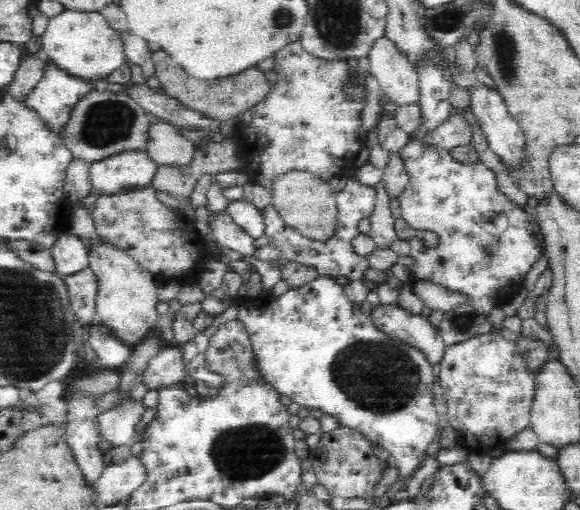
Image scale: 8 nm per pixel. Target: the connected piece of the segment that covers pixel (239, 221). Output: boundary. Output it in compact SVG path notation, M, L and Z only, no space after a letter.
M243 199L230 201L226 212L236 225L244 228L244 231L254 239L261 238L265 234L264 212L258 210L252 202Z

